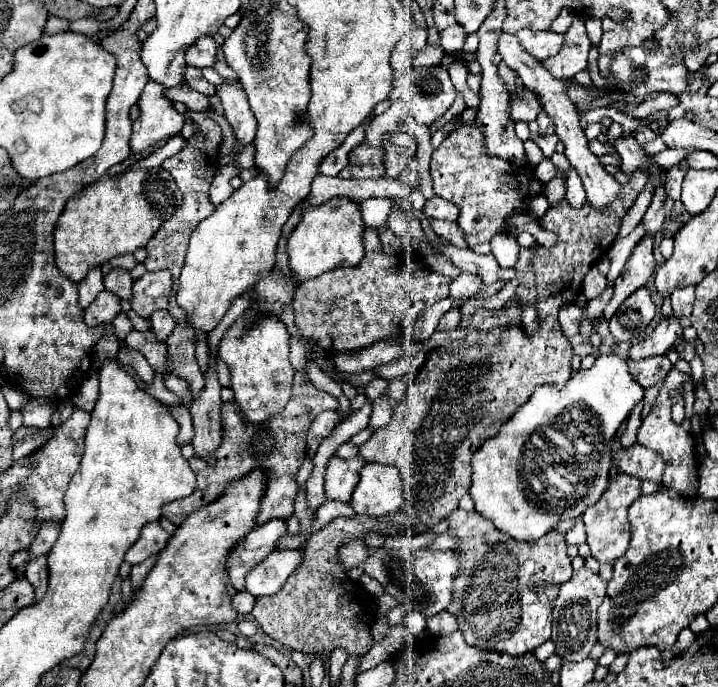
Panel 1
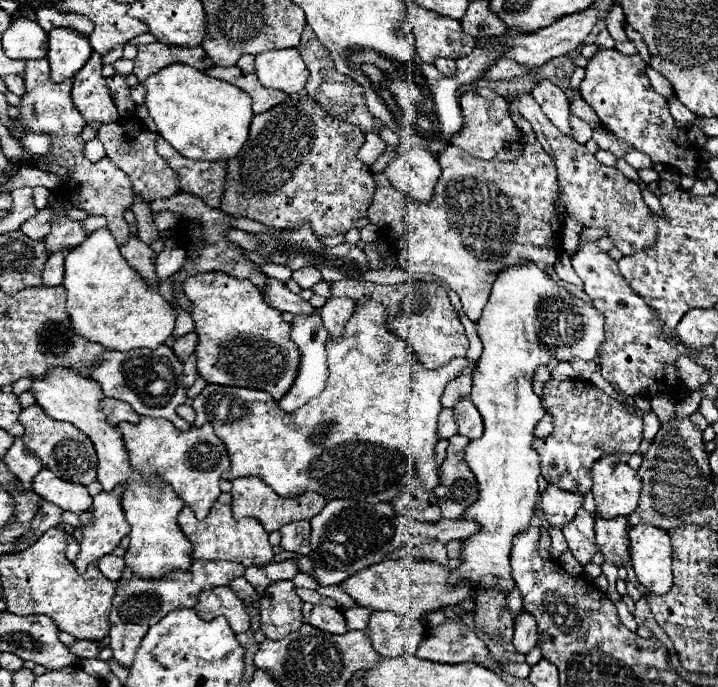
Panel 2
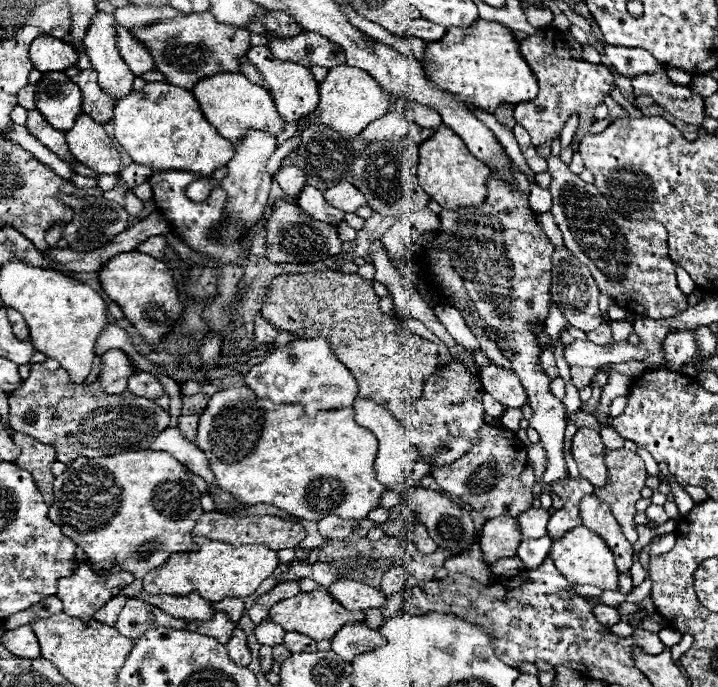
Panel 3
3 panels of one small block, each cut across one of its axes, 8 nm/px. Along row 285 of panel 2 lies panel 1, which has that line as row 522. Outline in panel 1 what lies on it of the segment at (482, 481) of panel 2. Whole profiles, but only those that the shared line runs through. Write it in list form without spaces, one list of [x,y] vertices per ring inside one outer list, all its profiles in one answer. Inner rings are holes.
[[[616,354],[598,356],[590,370],[576,370],[566,386],[538,386],[532,398],[522,406],[502,428],[500,434],[488,438],[472,456],[472,486],[470,496],[476,512],[492,520],[498,530],[516,540],[534,542],[548,530],[554,530],[560,520],[580,516],[586,506],[594,504],[606,490],[612,464],[610,448],[618,426],[630,416],[634,406],[642,402],[644,388],[628,374],[626,360]],[[552,446],[558,456],[552,458]]]

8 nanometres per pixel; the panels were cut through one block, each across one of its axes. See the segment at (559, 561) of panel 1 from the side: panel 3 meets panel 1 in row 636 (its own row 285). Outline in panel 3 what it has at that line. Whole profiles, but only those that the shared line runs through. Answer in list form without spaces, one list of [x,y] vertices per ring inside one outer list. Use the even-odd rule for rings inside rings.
[[[516,172],[514,176],[518,190],[510,190],[506,186],[506,182],[502,182],[498,178],[498,174],[492,174],[488,178],[488,198],[484,204],[480,206],[470,206],[470,208],[458,208],[458,210],[442,210],[440,212],[440,222],[442,222],[442,230],[438,234],[434,234],[432,238],[428,238],[426,246],[430,244],[442,244],[442,248],[450,254],[456,270],[460,270],[460,276],[464,278],[464,286],[468,290],[468,296],[472,298],[480,318],[494,328],[500,334],[500,346],[502,346],[502,354],[512,362],[512,370],[518,374],[522,386],[528,392],[528,404],[532,406],[532,420],[530,420],[530,428],[534,428],[540,434],[540,444],[546,450],[548,456],[548,468],[542,476],[542,484],[552,484],[556,480],[568,478],[568,470],[566,470],[566,462],[562,456],[562,444],[564,444],[564,430],[566,430],[566,406],[562,404],[562,400],[558,400],[556,396],[550,394],[550,380],[544,372],[540,372],[538,366],[538,358],[540,358],[540,348],[536,344],[536,336],[530,332],[530,324],[540,320],[544,322],[548,316],[548,308],[550,308],[550,272],[552,272],[552,252],[554,246],[550,244],[550,240],[544,236],[542,228],[538,226],[538,222],[534,220],[534,212],[528,208],[528,180],[524,174]]]

